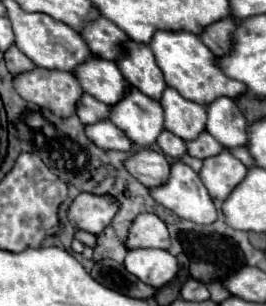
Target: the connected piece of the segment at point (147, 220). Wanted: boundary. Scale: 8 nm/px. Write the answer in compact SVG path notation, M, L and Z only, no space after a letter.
M139 214L125 240L125 246L131 248L169 248L169 234L165 222L159 220L155 214Z

